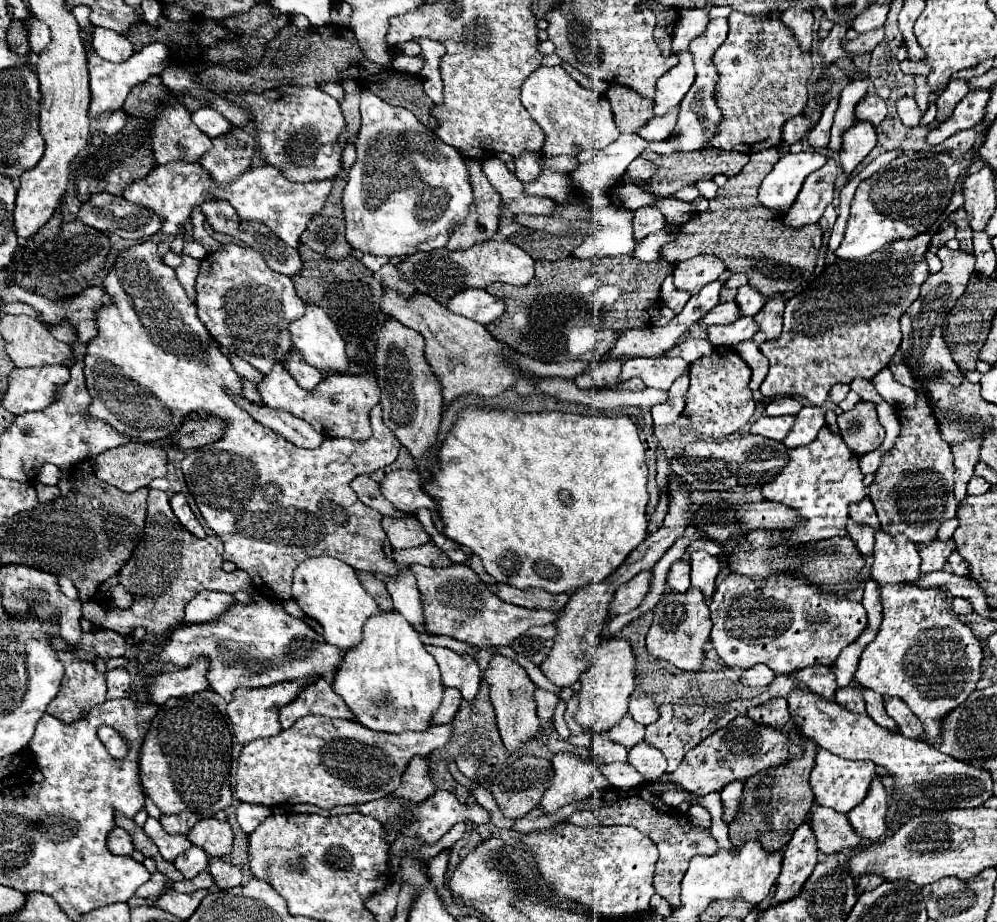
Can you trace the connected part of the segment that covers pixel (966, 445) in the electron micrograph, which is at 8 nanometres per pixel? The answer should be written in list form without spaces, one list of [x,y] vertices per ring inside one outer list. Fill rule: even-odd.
[[[969,439],[959,445],[953,445],[953,463],[955,463],[955,497],[957,501],[967,497],[967,483],[973,477],[973,467],[979,461],[981,439]]]

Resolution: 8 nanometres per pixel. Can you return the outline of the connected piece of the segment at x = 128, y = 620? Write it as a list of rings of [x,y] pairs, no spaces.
[[[151,489],[149,493],[149,507],[147,507],[147,523],[145,523],[145,531],[143,537],[139,541],[139,545],[135,547],[131,559],[121,567],[119,571],[119,583],[125,587],[125,591],[129,591],[133,595],[133,601],[127,609],[107,609],[105,605],[95,605],[95,603],[87,603],[83,605],[83,617],[91,623],[95,623],[97,627],[105,627],[111,631],[117,631],[119,635],[129,635],[133,629],[143,627],[147,633],[153,635],[163,635],[167,631],[173,631],[175,627],[183,625],[183,611],[185,605],[201,591],[223,591],[223,593],[237,593],[237,591],[245,591],[247,595],[253,595],[253,581],[249,579],[247,573],[225,573],[223,571],[223,543],[217,535],[209,535],[209,537],[195,537],[193,533],[189,533],[179,519],[173,515],[171,505],[169,505],[169,497],[165,491],[157,491]]]

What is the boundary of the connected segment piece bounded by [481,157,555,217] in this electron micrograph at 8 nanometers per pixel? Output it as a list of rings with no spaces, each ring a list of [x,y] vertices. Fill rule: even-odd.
[[[497,157],[485,159],[481,163],[481,169],[483,169],[485,177],[489,179],[489,183],[499,191],[503,203],[509,205],[509,209],[515,215],[521,215],[521,213],[545,215],[545,217],[553,215],[555,203],[551,199],[545,199],[545,197],[523,195],[521,181],[517,179],[517,175],[513,171],[507,169],[507,165],[501,159],[497,159]]]

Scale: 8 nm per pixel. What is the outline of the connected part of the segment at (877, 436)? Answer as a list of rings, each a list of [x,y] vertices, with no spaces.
[[[857,403],[851,411],[837,417],[841,437],[855,455],[865,455],[877,449],[885,439],[885,429],[877,421],[877,411],[873,403]]]

